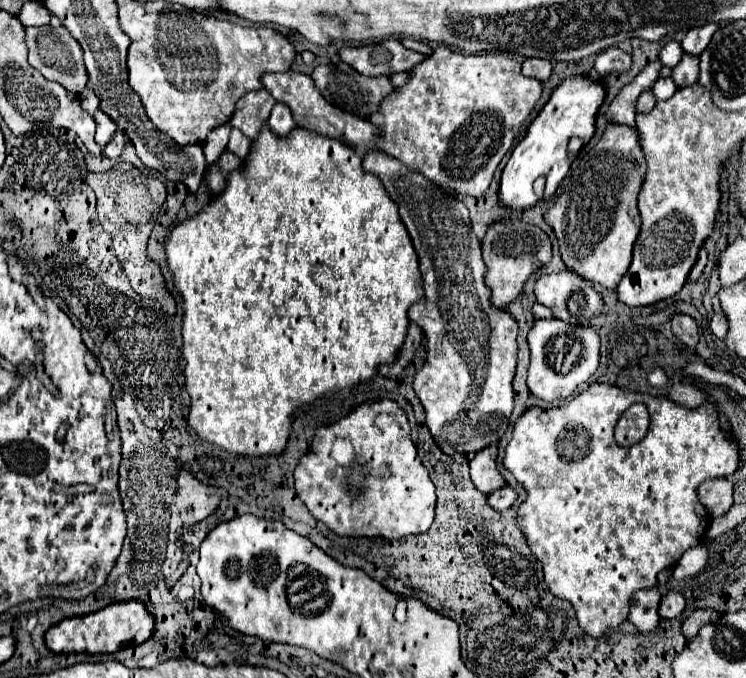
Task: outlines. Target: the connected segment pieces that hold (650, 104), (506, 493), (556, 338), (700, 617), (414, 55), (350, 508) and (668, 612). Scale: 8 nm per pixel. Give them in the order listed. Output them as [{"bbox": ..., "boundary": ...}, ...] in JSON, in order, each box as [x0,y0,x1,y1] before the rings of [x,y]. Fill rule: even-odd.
[{"bbox":[637,91,655,113],"boundary":[[[645,91],[645,93],[639,97],[637,113],[649,113],[653,107],[655,107],[655,97],[653,97],[651,91]]]},{"bbox":[487,485,517,511],"boundary":[[[505,485],[503,489],[495,489],[495,493],[487,495],[487,501],[489,501],[489,505],[491,505],[493,509],[503,511],[503,509],[507,509],[507,507],[513,505],[515,497],[517,497],[517,493],[515,493],[509,485]]]},{"bbox":[527,319,599,401],"boundary":[[[537,319],[527,335],[531,349],[531,365],[527,387],[537,399],[555,401],[573,395],[599,367],[599,337],[583,325],[569,325],[559,319]]]},{"bbox":[681,609,719,641],"boundary":[[[697,609],[697,611],[693,611],[693,613],[683,621],[681,631],[683,631],[683,635],[687,637],[687,641],[691,641],[703,625],[713,623],[713,621],[717,621],[717,619],[719,619],[719,613],[717,613],[715,609]]]},{"bbox":[339,39,425,75],"boundary":[[[385,39],[375,45],[347,47],[339,51],[341,61],[353,65],[363,75],[393,75],[399,71],[409,71],[413,65],[421,63],[425,55],[405,49],[395,39]]]},{"bbox":[293,401,435,539],"boundary":[[[395,401],[365,403],[333,427],[317,429],[309,453],[301,457],[293,475],[299,499],[315,519],[323,521],[337,535],[401,539],[425,533],[433,523],[435,485],[417,459],[407,415]],[[337,447],[353,447],[353,453],[367,453],[361,459],[367,469],[367,485],[357,497],[349,497],[345,489],[345,465],[333,457]]]},{"bbox":[659,593,685,619],"boundary":[[[667,593],[661,599],[661,607],[659,607],[659,615],[663,619],[673,619],[677,615],[681,615],[681,611],[685,609],[685,599],[681,593]]]}]

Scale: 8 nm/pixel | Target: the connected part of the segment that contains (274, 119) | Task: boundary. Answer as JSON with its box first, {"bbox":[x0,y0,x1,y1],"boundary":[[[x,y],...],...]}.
{"bbox":[269,101,295,135],"boundary":[[[277,101],[275,107],[273,107],[273,111],[271,111],[269,127],[271,127],[277,135],[287,135],[287,133],[295,127],[295,121],[293,121],[293,117],[291,117],[291,109],[287,109],[287,105],[283,105],[281,101]]]}

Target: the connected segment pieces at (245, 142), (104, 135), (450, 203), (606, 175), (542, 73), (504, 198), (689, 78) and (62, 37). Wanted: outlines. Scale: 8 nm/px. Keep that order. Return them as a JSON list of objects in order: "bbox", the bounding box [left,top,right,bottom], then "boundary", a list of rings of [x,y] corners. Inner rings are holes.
[{"bbox":[227,127,251,159],"boundary":[[[233,127],[231,137],[229,137],[229,145],[227,145],[227,149],[229,149],[229,151],[233,151],[237,157],[245,159],[247,151],[249,151],[249,145],[251,145],[251,139],[247,139],[247,137],[245,137],[239,129],[235,129],[235,127]]]},{"bbox":[95,111,117,147],"boundary":[[[97,111],[95,115],[95,123],[97,123],[97,133],[95,133],[95,141],[101,145],[101,147],[105,147],[107,145],[107,141],[111,141],[111,137],[115,135],[115,129],[117,129],[117,125],[103,113],[103,111]]]},{"bbox":[363,151,517,453],"boundary":[[[375,151],[363,157],[363,169],[375,173],[391,199],[399,205],[401,219],[411,235],[415,251],[419,255],[419,265],[425,283],[425,299],[411,307],[409,319],[417,323],[427,337],[427,359],[423,369],[415,373],[413,389],[421,399],[427,413],[427,427],[435,443],[447,453],[477,453],[487,445],[497,443],[509,425],[509,415],[513,413],[513,375],[517,365],[517,321],[511,313],[495,309],[491,305],[491,291],[485,283],[485,263],[481,257],[481,243],[477,241],[467,207],[447,195],[441,187],[427,181],[421,173],[407,173],[407,167],[395,157]]]},{"bbox":[545,125,647,289],"boundary":[[[613,125],[605,129],[601,141],[593,147],[591,155],[585,157],[579,165],[579,169],[573,171],[567,191],[559,195],[555,205],[545,213],[545,221],[553,227],[559,247],[561,247],[561,257],[567,265],[567,269],[579,273],[583,279],[599,283],[607,289],[615,289],[621,281],[621,277],[627,273],[631,265],[631,253],[635,239],[641,229],[641,217],[637,209],[637,195],[643,185],[643,177],[647,173],[647,163],[643,157],[643,149],[639,145],[639,133],[635,127],[629,125]]]},{"bbox":[523,59,553,83],"boundary":[[[525,59],[523,61],[523,75],[525,77],[535,77],[541,83],[545,83],[551,77],[553,65],[547,59]]]},{"bbox":[499,75,605,211],"boundary":[[[575,75],[565,79],[551,95],[547,105],[541,109],[541,113],[535,117],[535,121],[529,125],[527,135],[517,143],[517,147],[511,153],[509,163],[505,165],[501,173],[501,187],[499,187],[499,203],[505,209],[523,211],[533,207],[535,203],[549,199],[555,195],[559,183],[567,175],[571,167],[571,157],[567,155],[567,141],[569,137],[579,137],[585,145],[595,133],[595,115],[603,103],[605,87],[597,81],[591,81],[587,77]],[[545,177],[545,191],[543,197],[539,197],[533,189],[533,183]]]},{"bbox":[671,53,699,87],"boundary":[[[685,53],[683,59],[679,61],[679,65],[673,67],[673,73],[671,73],[677,87],[685,87],[685,85],[695,83],[697,75],[699,75],[699,57],[695,57],[691,53]]]},{"bbox":[25,17,87,93],"boundary":[[[53,17],[51,25],[43,27],[27,27],[25,29],[25,43],[29,49],[29,65],[35,67],[43,77],[61,83],[67,91],[81,93],[87,85],[87,69],[83,65],[83,51],[79,43],[69,35],[69,31]]]}]

